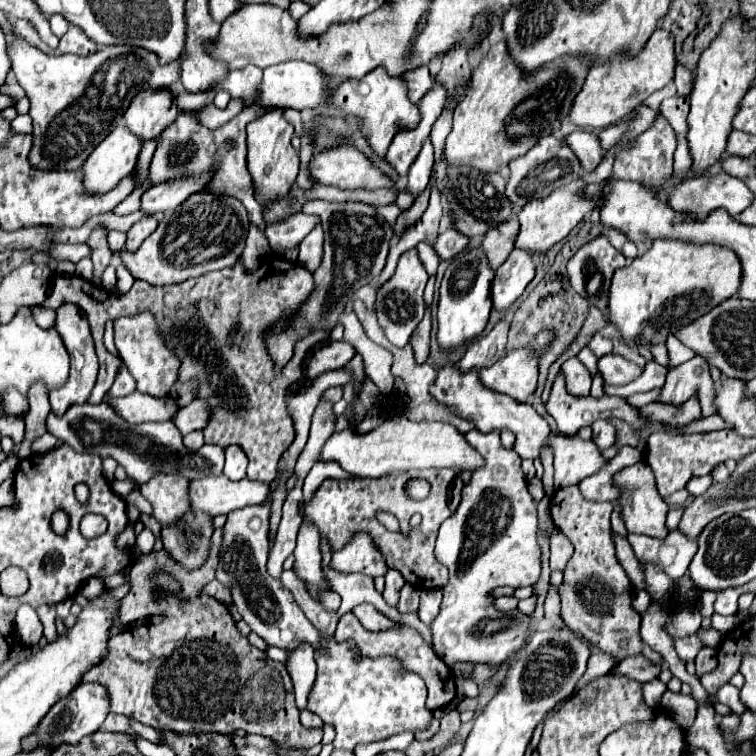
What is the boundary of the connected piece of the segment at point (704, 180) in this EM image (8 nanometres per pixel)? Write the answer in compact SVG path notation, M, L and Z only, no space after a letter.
M720 168L720 174L714 174L714 176L700 176L700 178L692 176L692 178L688 178L684 184L678 184L674 188L674 192L668 196L668 204L674 210L690 212L698 218L704 218L714 208L724 208L724 210L730 212L730 216L736 216L748 204L752 204L752 200L754 200L754 194L748 190L748 186L742 180L736 180L736 178L728 176L722 168Z

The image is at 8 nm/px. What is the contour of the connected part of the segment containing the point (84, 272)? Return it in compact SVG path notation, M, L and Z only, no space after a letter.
M85 257L76 264L75 275L81 276L85 280L90 281L92 273L93 273L93 263L90 257Z

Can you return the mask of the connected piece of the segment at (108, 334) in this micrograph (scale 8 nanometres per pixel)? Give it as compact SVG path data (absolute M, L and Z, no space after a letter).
M111 320L106 323L103 340L107 350L113 355L118 355L118 351L114 344L114 328L113 321Z

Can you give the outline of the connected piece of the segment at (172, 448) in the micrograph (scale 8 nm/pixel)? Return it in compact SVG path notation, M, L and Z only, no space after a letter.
M106 402L102 404L80 404L72 406L62 418L50 412L46 420L48 432L56 438L62 438L68 446L76 452L92 452L100 458L112 456L120 466L126 468L126 474L134 478L138 484L150 480L156 472L164 474L180 474L186 478L200 478L200 476L218 476L222 474L224 466L224 450L216 444L204 444L200 450L188 452L182 442L182 434L174 426L174 422L144 422L144 424L130 424L122 420L112 406Z

